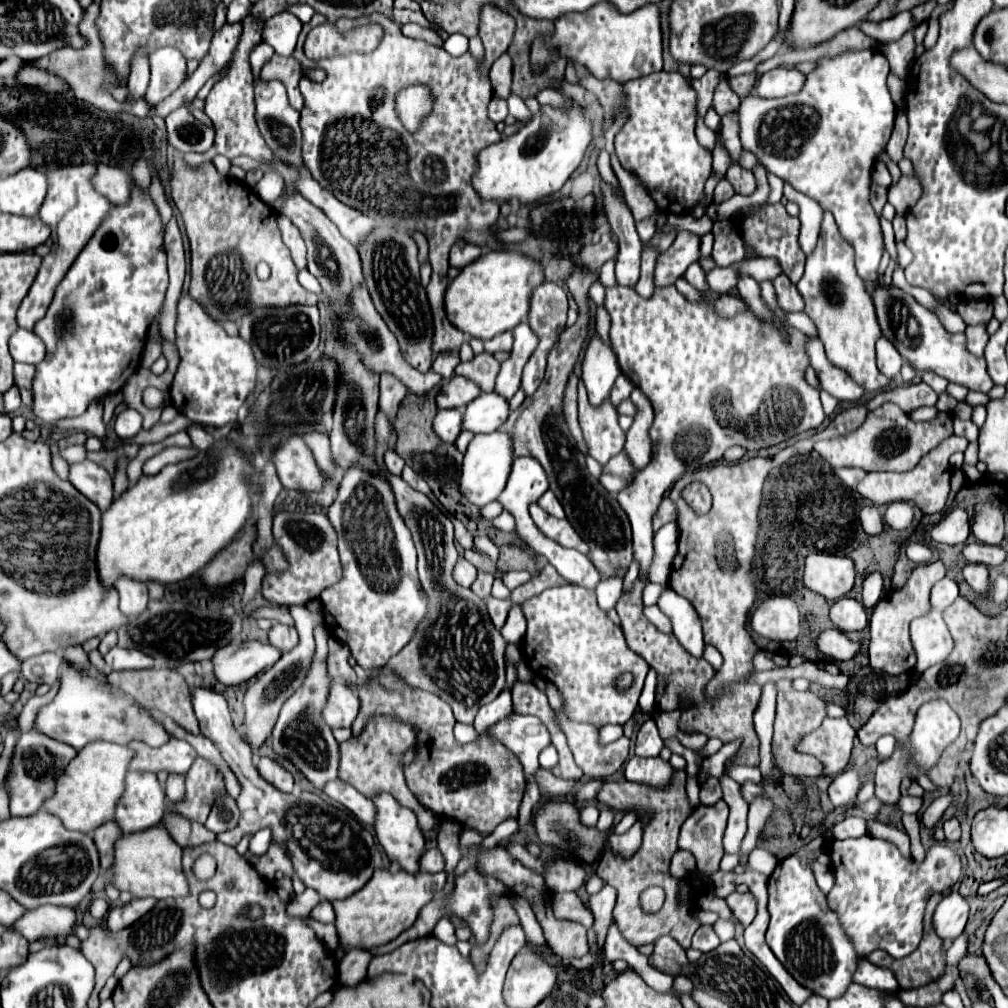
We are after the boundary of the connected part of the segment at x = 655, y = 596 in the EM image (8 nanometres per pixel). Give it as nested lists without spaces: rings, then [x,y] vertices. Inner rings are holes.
[[[647,584],[645,586],[645,592],[643,592],[643,604],[645,606],[651,606],[651,604],[657,604],[657,600],[659,600],[659,596],[663,594],[663,590],[665,590],[665,586],[659,586],[659,584]]]

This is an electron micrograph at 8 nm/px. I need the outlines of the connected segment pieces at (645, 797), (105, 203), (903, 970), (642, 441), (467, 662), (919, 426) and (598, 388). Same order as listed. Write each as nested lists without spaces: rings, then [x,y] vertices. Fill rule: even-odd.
[[[674,770],[671,783],[665,787],[655,788],[655,786],[647,786],[647,784],[639,784],[639,782],[607,782],[603,784],[603,788],[597,794],[597,800],[601,804],[611,806],[613,810],[639,810],[639,816],[645,812],[653,812],[653,820],[645,826],[643,830],[643,844],[641,848],[625,858],[619,852],[607,850],[607,854],[601,858],[595,874],[611,884],[613,888],[617,888],[617,904],[613,910],[613,918],[619,924],[623,936],[633,944],[633,946],[641,946],[641,944],[649,944],[653,940],[657,940],[659,936],[667,934],[671,938],[675,938],[685,950],[691,946],[691,938],[697,932],[697,928],[701,926],[701,922],[697,920],[695,912],[699,910],[697,906],[697,886],[691,886],[691,894],[693,898],[685,900],[683,904],[679,902],[679,890],[681,890],[681,880],[673,878],[669,872],[669,864],[671,864],[671,856],[677,852],[677,838],[679,838],[679,828],[681,824],[691,816],[689,800],[686,794],[687,774],[684,770]],[[649,886],[661,886],[665,890],[665,904],[659,912],[649,914],[641,908],[639,904],[639,896],[645,888]]]
[[[93,164],[59,168],[47,174],[49,192],[39,210],[39,218],[51,228],[51,240],[55,238],[55,242],[53,242],[53,250],[43,258],[37,280],[33,282],[29,294],[23,298],[17,310],[17,324],[21,328],[33,330],[33,324],[41,320],[41,316],[45,316],[57,284],[63,280],[65,272],[71,268],[77,254],[85,248],[85,244],[91,240],[91,236],[95,234],[99,224],[103,224],[103,220],[107,218],[107,212],[111,210],[111,202],[95,190],[95,186],[91,184],[91,176],[95,176]]]
[[[933,894],[933,896],[929,898],[929,902],[927,902],[927,910],[925,910],[925,934],[923,934],[923,940],[921,940],[919,948],[915,950],[915,954],[905,956],[905,958],[901,958],[901,960],[895,960],[895,958],[889,958],[887,952],[875,950],[875,952],[871,952],[871,956],[867,956],[867,960],[873,962],[875,966],[891,968],[893,974],[895,974],[895,978],[897,978],[897,982],[899,982],[899,988],[901,988],[901,990],[925,986],[925,984],[929,984],[929,982],[933,982],[933,980],[939,980],[939,978],[945,974],[947,954],[945,954],[945,948],[943,948],[943,940],[935,934],[933,922],[931,922],[931,920],[933,920],[933,912],[935,912],[939,900],[943,900],[943,896],[941,896],[941,894]]]
[[[639,388],[631,392],[631,400],[639,408],[639,412],[635,414],[635,422],[627,432],[625,452],[637,468],[645,468],[651,462],[651,452],[653,452],[653,444],[649,438],[649,428],[653,424],[653,408],[647,396]]]
[[[383,472],[383,476],[391,484],[399,516],[403,516],[403,522],[407,522],[411,530],[419,554],[419,580],[429,598],[429,616],[407,648],[395,654],[385,668],[393,670],[403,684],[437,694],[453,708],[457,722],[473,724],[479,708],[495,700],[505,688],[503,656],[507,642],[491,624],[485,602],[471,590],[457,586],[451,578],[451,570],[459,556],[451,520],[423,492],[405,484],[401,476],[391,472]]]
[[[883,404],[875,412],[869,412],[867,420],[857,428],[857,432],[831,440],[821,440],[815,444],[815,450],[831,466],[859,466],[867,472],[881,472],[881,470],[907,472],[913,470],[927,452],[937,448],[945,438],[953,434],[951,420],[953,420],[951,414],[941,412],[931,422],[913,422],[899,406]]]
[[[595,334],[583,358],[583,382],[585,382],[591,406],[599,406],[609,398],[609,392],[619,374],[621,370],[615,354]]]

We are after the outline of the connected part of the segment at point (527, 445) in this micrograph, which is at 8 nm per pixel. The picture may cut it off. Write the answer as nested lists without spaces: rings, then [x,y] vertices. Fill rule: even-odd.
[[[575,266],[573,272],[563,280],[573,298],[579,304],[579,318],[573,326],[569,326],[557,340],[555,348],[551,350],[547,358],[547,372],[537,388],[537,392],[511,412],[509,420],[501,426],[503,432],[509,432],[515,438],[515,456],[533,456],[537,458],[549,478],[549,488],[559,498],[559,502],[565,508],[567,520],[577,530],[577,534],[589,544],[589,558],[597,566],[599,572],[603,572],[605,578],[611,576],[625,576],[631,560],[633,560],[633,546],[631,546],[631,526],[629,518],[619,506],[617,500],[609,496],[609,492],[597,482],[585,464],[585,454],[579,452],[579,446],[575,444],[575,438],[571,436],[571,430],[567,428],[565,416],[563,416],[563,398],[565,398],[565,384],[575,370],[575,364],[579,360],[579,354],[585,346],[587,334],[589,334],[589,322],[591,322],[591,300],[589,300],[589,288],[599,280],[599,274],[595,270],[589,270],[585,266]]]

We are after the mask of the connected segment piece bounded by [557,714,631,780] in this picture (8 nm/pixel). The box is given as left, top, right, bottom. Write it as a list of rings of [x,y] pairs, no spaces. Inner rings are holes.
[[[557,714],[557,718],[567,736],[573,758],[587,778],[603,780],[617,772],[627,760],[631,746],[627,736],[621,736],[611,744],[599,744],[599,728],[581,722],[569,722],[561,714]]]

